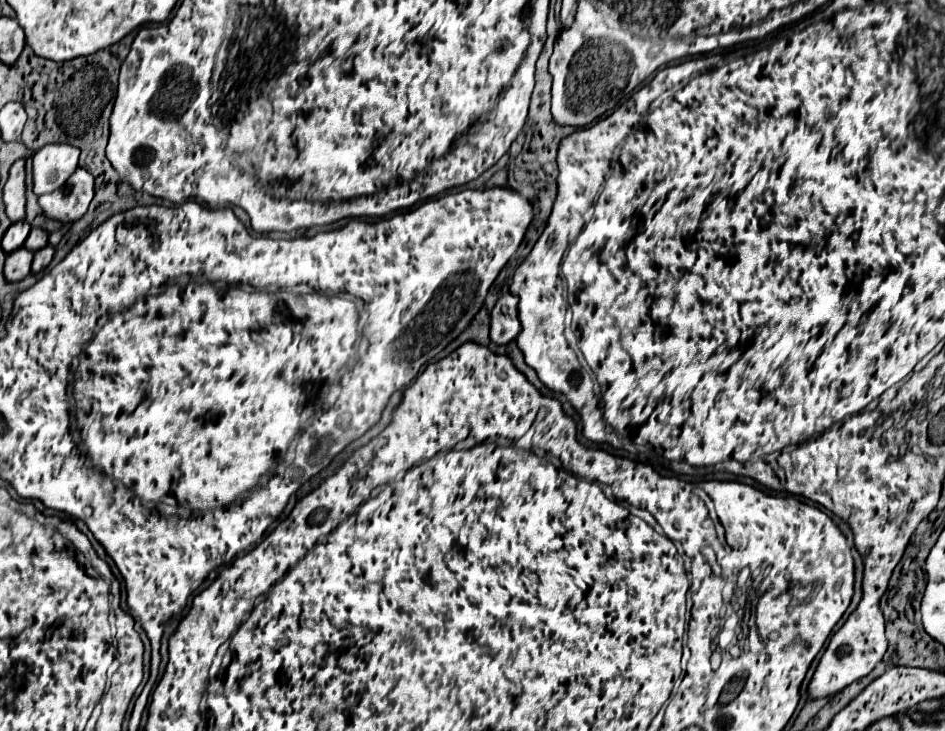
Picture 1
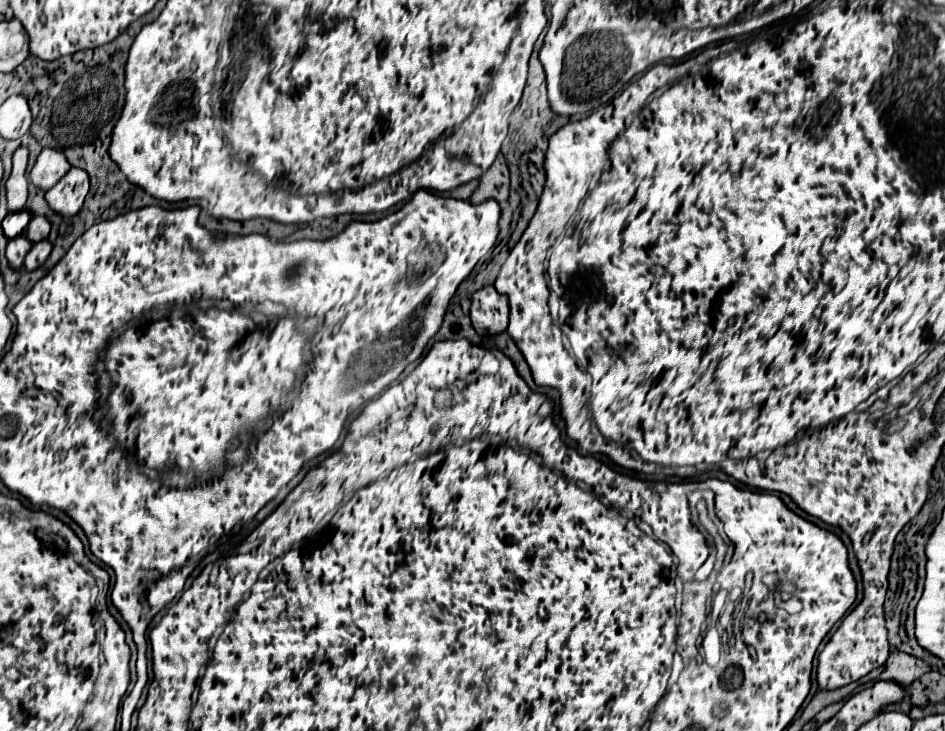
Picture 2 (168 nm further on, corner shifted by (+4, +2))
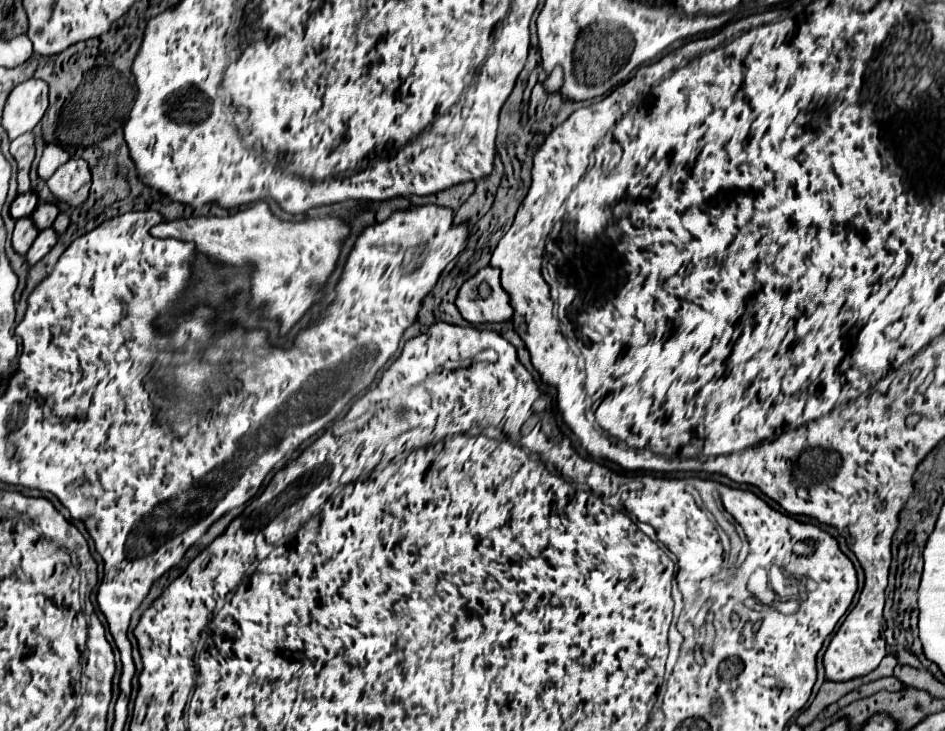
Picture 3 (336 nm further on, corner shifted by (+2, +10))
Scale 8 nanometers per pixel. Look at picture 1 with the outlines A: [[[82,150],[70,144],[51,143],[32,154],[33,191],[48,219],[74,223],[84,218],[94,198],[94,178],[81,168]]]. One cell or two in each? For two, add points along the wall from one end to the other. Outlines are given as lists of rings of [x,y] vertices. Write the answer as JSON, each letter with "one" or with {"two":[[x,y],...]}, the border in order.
{"A":{"two":[[80,167],[61,186],[39,196]]}}

